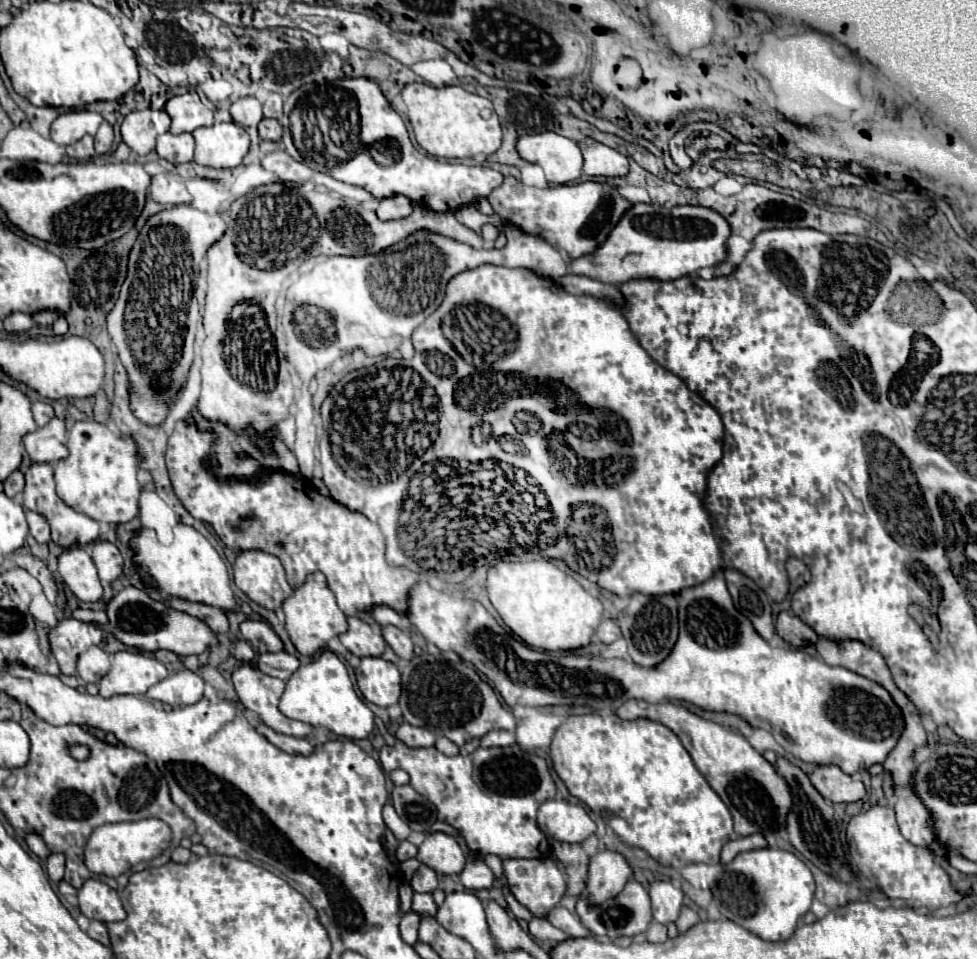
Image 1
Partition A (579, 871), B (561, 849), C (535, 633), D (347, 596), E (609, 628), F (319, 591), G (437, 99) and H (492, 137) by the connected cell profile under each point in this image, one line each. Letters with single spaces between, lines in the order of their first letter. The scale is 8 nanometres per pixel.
A B
C
D
E
F
G H

